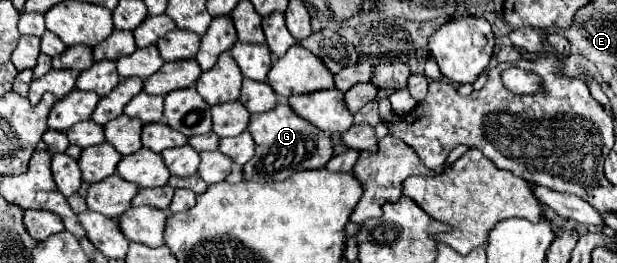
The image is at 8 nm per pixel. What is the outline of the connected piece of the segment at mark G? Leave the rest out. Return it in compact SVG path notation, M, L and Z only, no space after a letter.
M280 101L276 109L268 113L258 113L250 117L248 131L256 141L254 157L244 165L244 179L246 181L284 181L296 171L304 169L320 169L324 167L330 157L334 155L332 139L322 133L316 125L304 121L296 113L292 113L286 101Z

